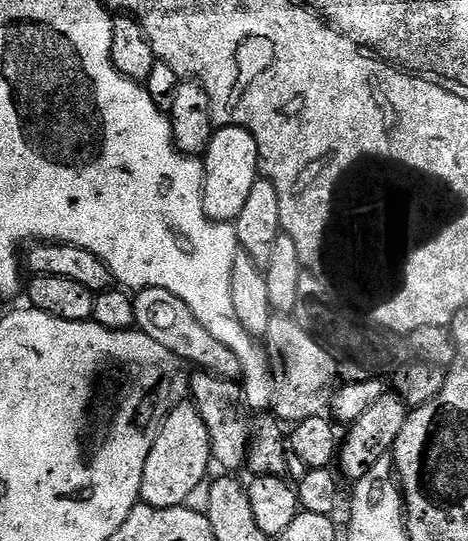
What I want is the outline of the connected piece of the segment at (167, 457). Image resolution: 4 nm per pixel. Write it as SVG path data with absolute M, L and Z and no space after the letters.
M191 403L175 405L166 415L154 439L154 447L150 447L150 455L146 455L140 501L150 507L184 505L190 491L194 491L194 487L198 487L198 483L202 483L209 476L208 465L212 464L210 431L206 431L206 423L202 423L202 415L198 415L196 406Z

